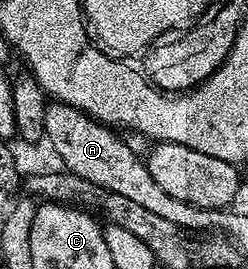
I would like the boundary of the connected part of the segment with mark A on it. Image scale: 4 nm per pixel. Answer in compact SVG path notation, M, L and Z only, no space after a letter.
M51 101L44 113L44 138L50 141L64 170L99 185L113 193L130 198L148 211L180 228L195 233L206 232L205 223L213 223L213 208L202 208L181 201L164 192L151 176L148 164L117 135L110 126L84 114L77 107Z

